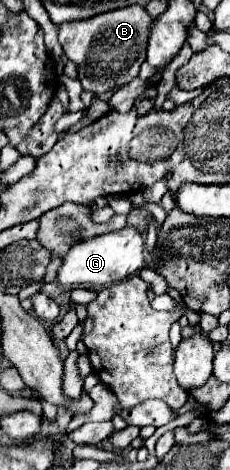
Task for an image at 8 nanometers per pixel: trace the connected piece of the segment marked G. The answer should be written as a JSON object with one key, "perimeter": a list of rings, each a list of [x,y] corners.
{"perimeter":[[[126,226],[122,230],[76,242],[68,254],[62,256],[62,264],[56,272],[56,282],[62,286],[110,286],[122,282],[126,276],[140,268],[144,268],[144,238],[134,226]]]}

